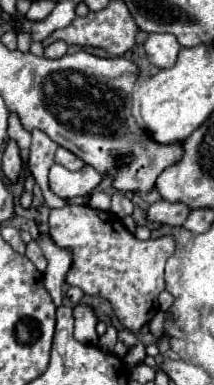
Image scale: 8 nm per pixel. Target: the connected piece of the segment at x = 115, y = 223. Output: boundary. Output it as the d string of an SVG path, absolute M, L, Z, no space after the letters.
M68 205L62 209L52 209L52 229L50 235L58 247L66 247L72 253L72 265L66 273L66 283L80 287L88 295L100 295L110 299L116 317L120 323L130 329L138 331L146 325L158 311L158 295L164 291L164 265L168 257L174 255L174 239L148 239L140 241L122 225L122 221L110 211L98 211L88 205Z

